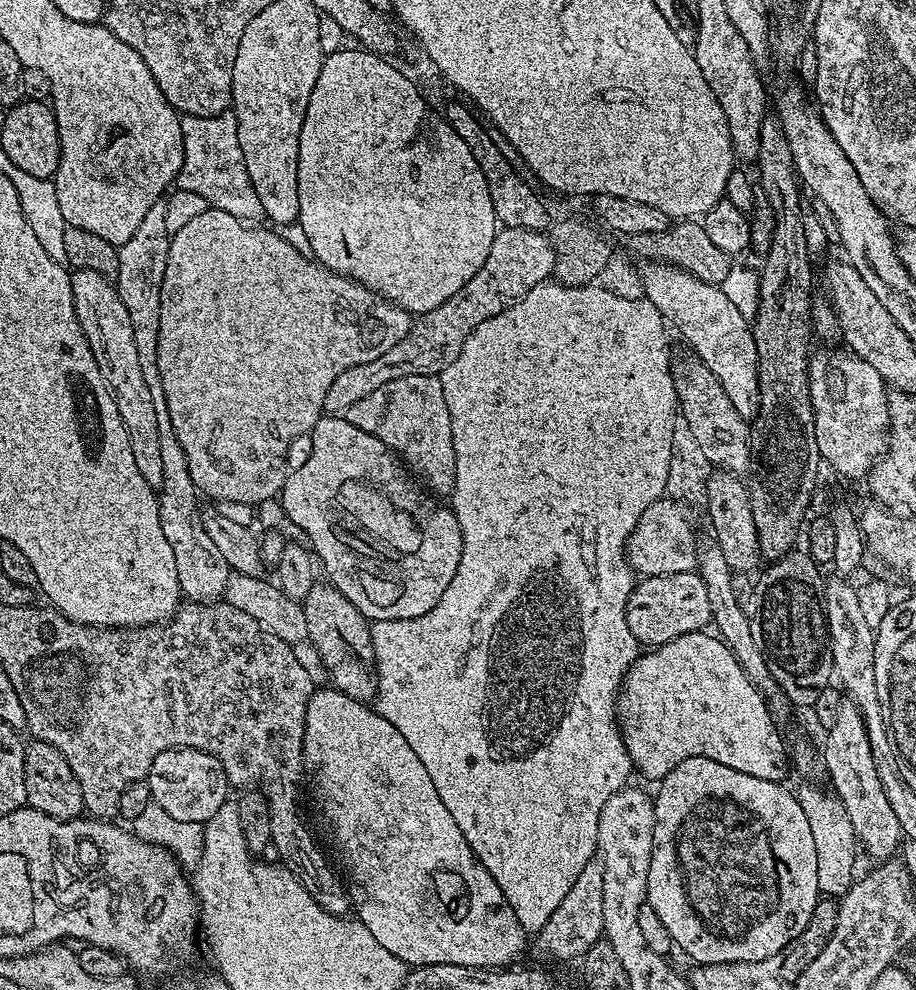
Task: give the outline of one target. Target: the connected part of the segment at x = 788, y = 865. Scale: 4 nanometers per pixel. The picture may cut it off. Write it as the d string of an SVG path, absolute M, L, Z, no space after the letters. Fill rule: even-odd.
M690 758L666 778L664 784L659 785L656 792L657 826L656 841L654 842L654 864L652 866L652 903L659 912L664 923L671 929L673 937L684 943L689 957L698 960L737 960L738 962L766 962L766 958L774 958L774 954L782 954L786 946L791 946L802 938L806 926L818 915L816 903L822 900L818 888L818 866L815 864L814 840L807 825L806 815L800 809L797 797L788 793L787 787L779 784L758 782L754 778L740 776L740 852L744 852L744 844L748 844L748 856L736 856L736 824L732 824L732 816L736 816L736 808L732 808L732 772L724 772L724 766L718 762L710 762L706 758ZM704 824L720 824L720 828L704 828ZM668 832L674 835L688 832L688 836L696 836L700 844L688 844L688 852L680 852L680 843L668 844Z

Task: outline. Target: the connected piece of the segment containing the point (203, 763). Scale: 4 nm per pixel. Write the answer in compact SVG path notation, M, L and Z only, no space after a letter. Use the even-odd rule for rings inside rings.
M174 748L158 754L150 767L147 782L152 795L151 803L162 806L166 814L182 822L199 825L219 812L230 793L228 779L216 755L197 748ZM176 796L180 796L180 800Z

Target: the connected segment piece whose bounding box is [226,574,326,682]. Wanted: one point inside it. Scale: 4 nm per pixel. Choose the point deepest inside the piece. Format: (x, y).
(266, 603)

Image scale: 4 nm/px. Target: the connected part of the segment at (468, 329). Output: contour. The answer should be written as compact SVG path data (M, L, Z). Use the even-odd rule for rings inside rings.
M521 228L499 229L491 243L486 262L478 273L474 274L458 294L446 298L442 306L434 306L434 310L419 313L413 319L412 328L422 326L422 334L428 326L432 326L432 338L428 338L428 350L432 354L452 354L458 358L466 339L488 318L494 318L502 310L509 308L514 302L524 299L526 294L538 283L548 280L553 269L555 247L549 237L529 232ZM432 318L432 324L428 324Z

